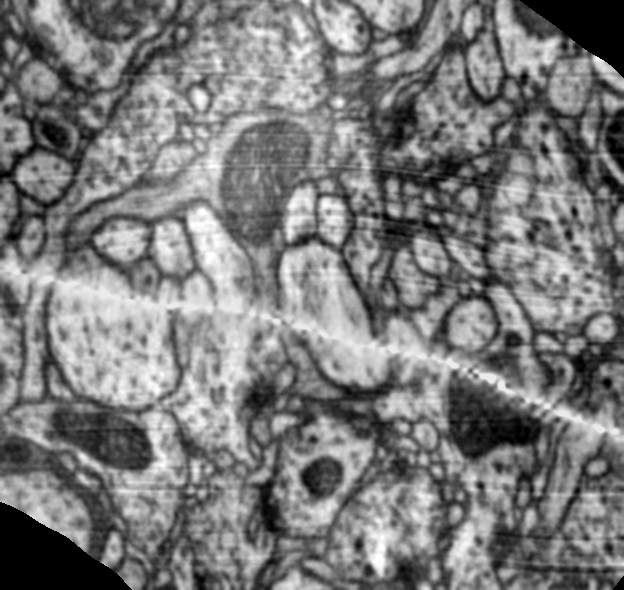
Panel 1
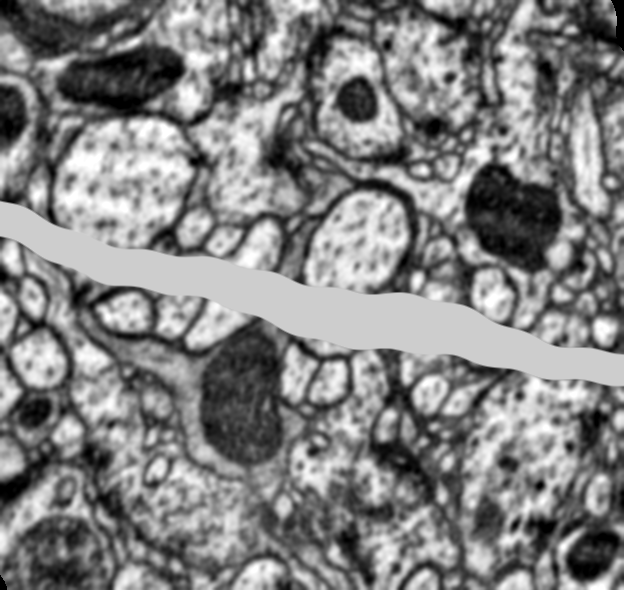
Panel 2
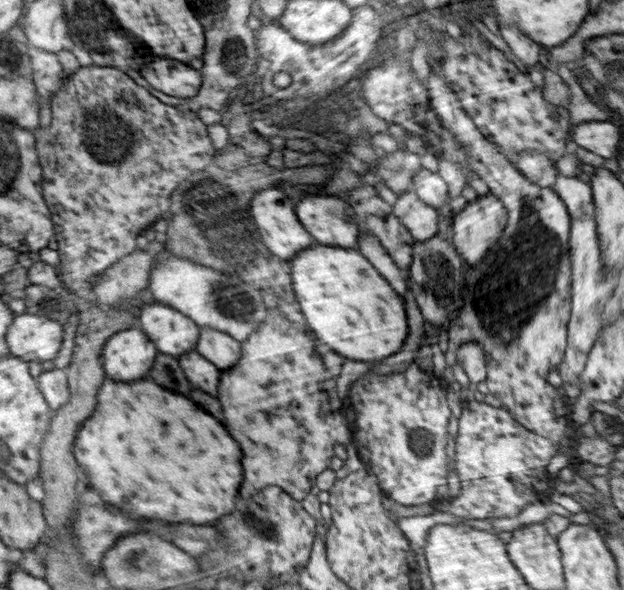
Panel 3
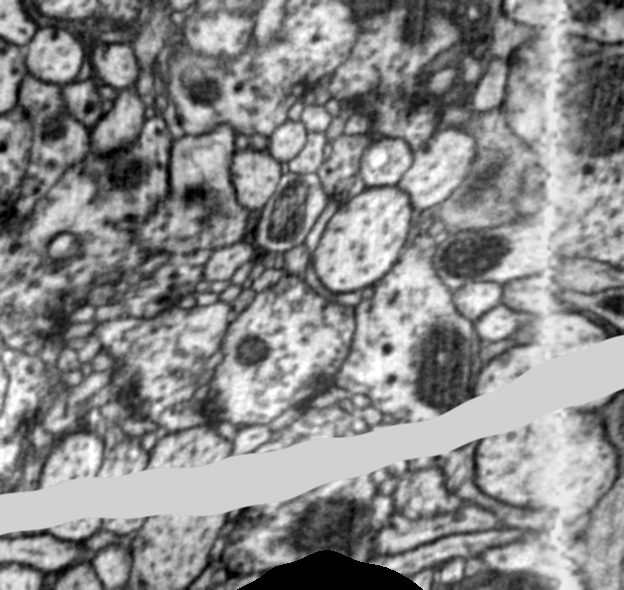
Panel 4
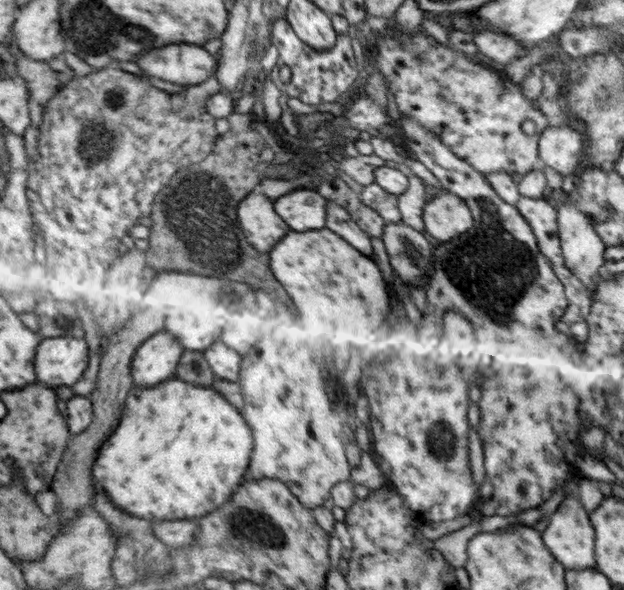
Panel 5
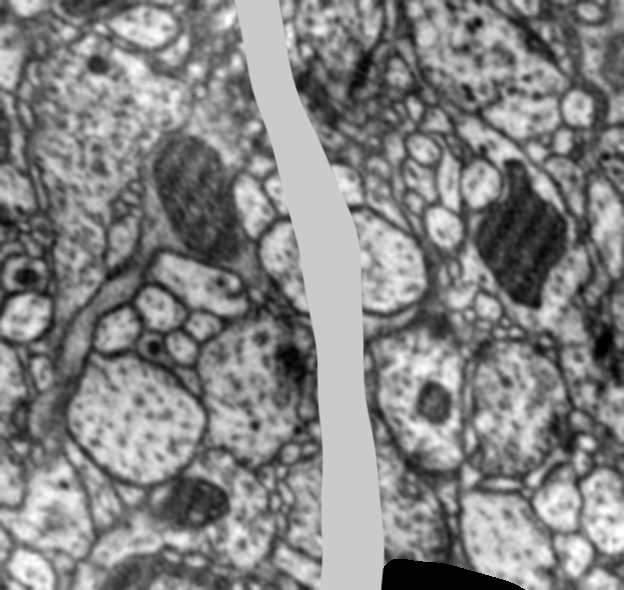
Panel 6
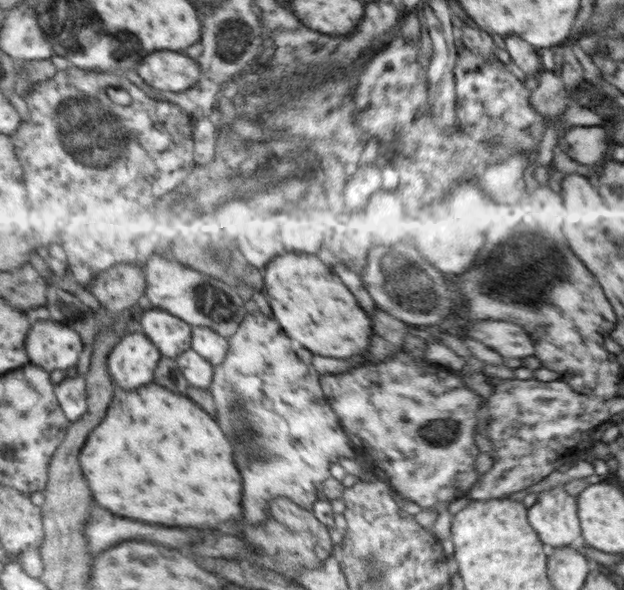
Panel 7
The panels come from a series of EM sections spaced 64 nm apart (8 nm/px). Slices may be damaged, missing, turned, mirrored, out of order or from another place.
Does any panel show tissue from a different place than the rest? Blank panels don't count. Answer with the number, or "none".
none

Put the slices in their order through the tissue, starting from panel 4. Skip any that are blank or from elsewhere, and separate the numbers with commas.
4, 7, 3, 5, 6, 1, 2

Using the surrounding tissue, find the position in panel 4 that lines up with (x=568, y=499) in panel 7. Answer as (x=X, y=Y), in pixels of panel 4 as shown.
(x=112, y=447)

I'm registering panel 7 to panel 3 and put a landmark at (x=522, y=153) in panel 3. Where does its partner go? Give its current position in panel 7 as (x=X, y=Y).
(x=496, y=162)

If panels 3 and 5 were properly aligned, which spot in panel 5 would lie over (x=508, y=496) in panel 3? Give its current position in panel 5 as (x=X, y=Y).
(x=540, y=474)

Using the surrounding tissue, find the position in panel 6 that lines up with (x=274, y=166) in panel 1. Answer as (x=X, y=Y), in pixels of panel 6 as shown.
(x=202, y=187)

